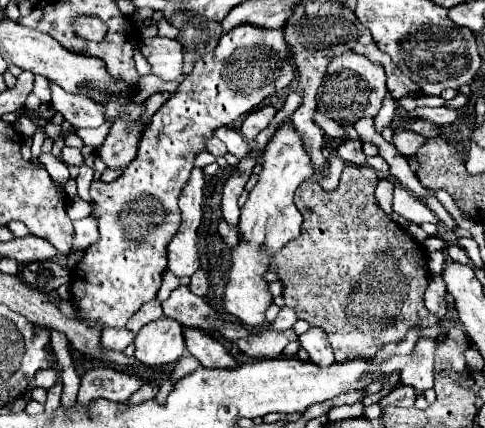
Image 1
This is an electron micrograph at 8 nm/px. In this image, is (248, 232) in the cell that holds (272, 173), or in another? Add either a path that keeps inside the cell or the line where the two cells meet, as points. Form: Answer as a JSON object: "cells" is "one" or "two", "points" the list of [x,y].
{"cells":"one","points":[[248,230]]}

